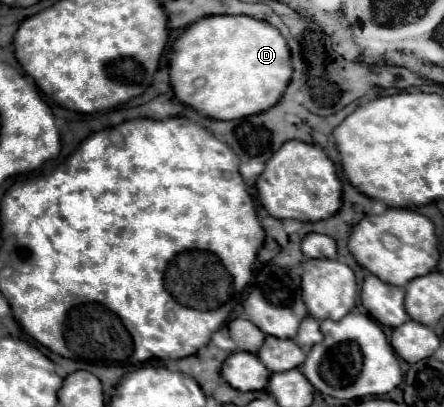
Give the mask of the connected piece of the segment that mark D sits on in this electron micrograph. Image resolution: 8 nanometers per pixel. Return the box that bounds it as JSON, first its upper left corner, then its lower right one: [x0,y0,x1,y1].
[170,16,292,120]

